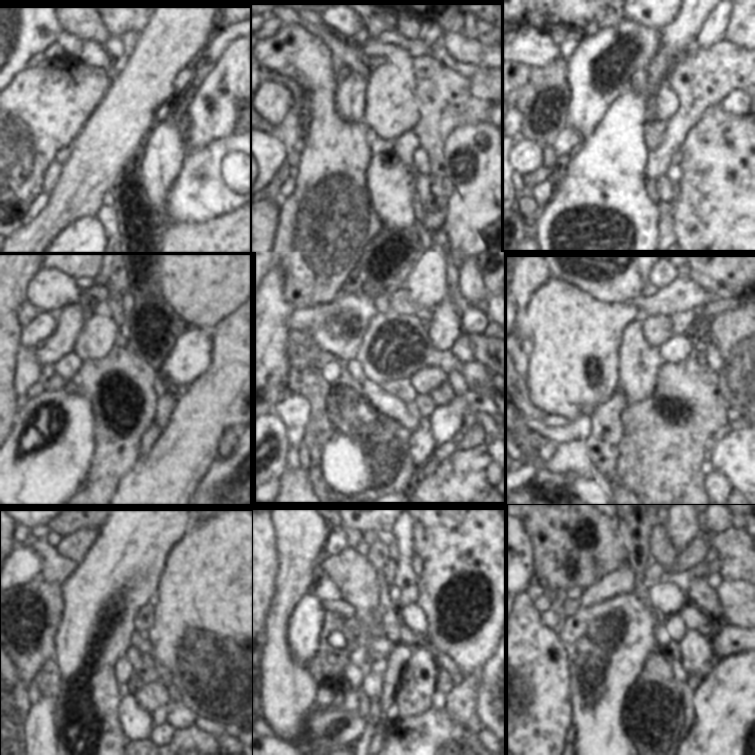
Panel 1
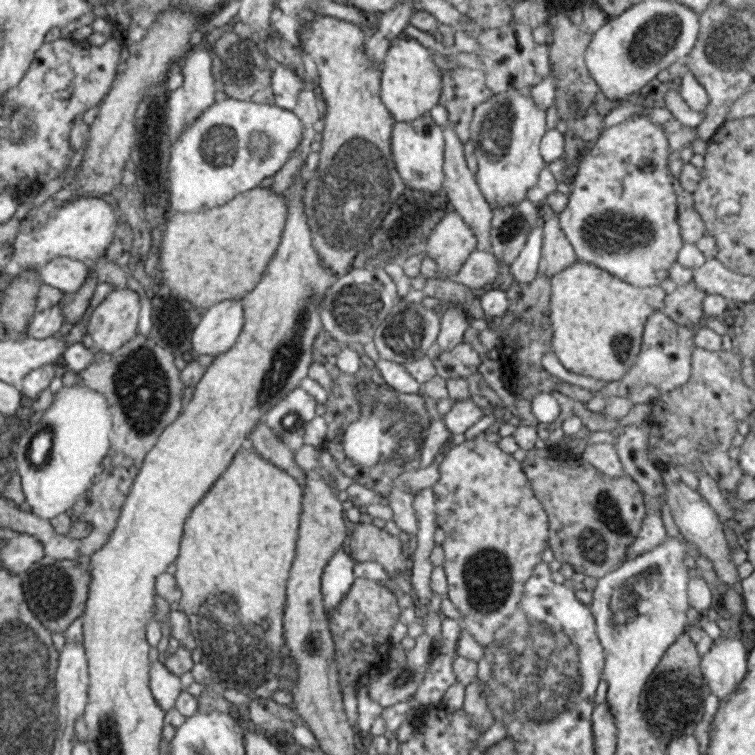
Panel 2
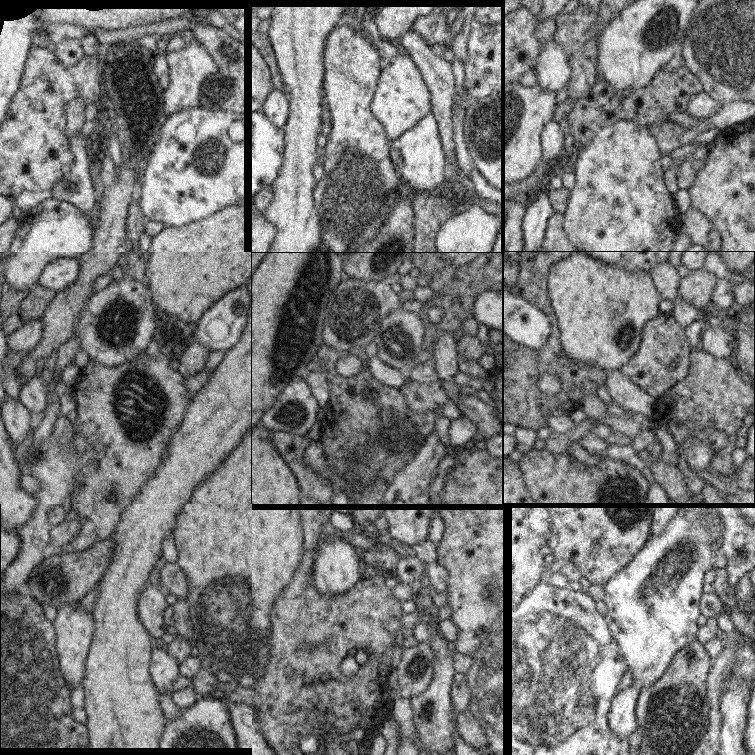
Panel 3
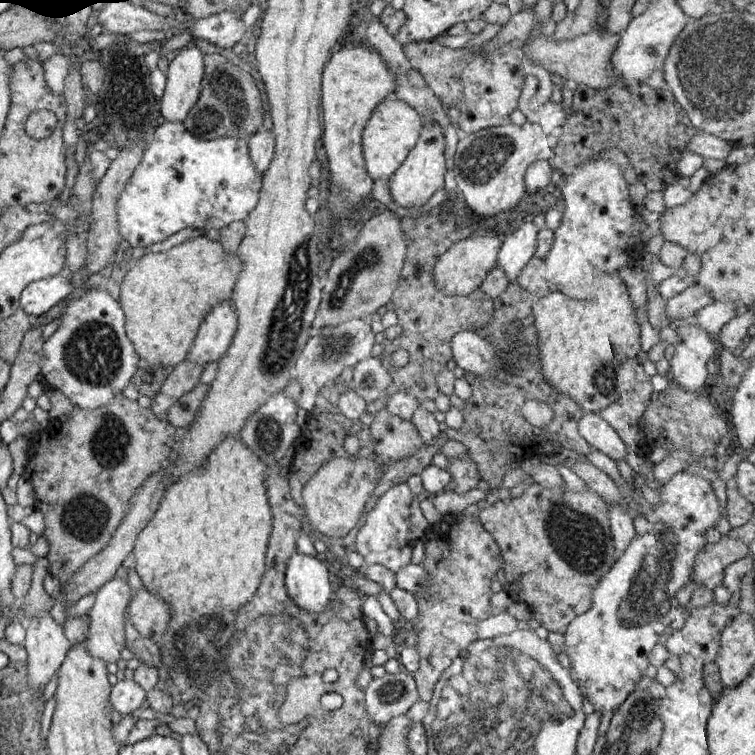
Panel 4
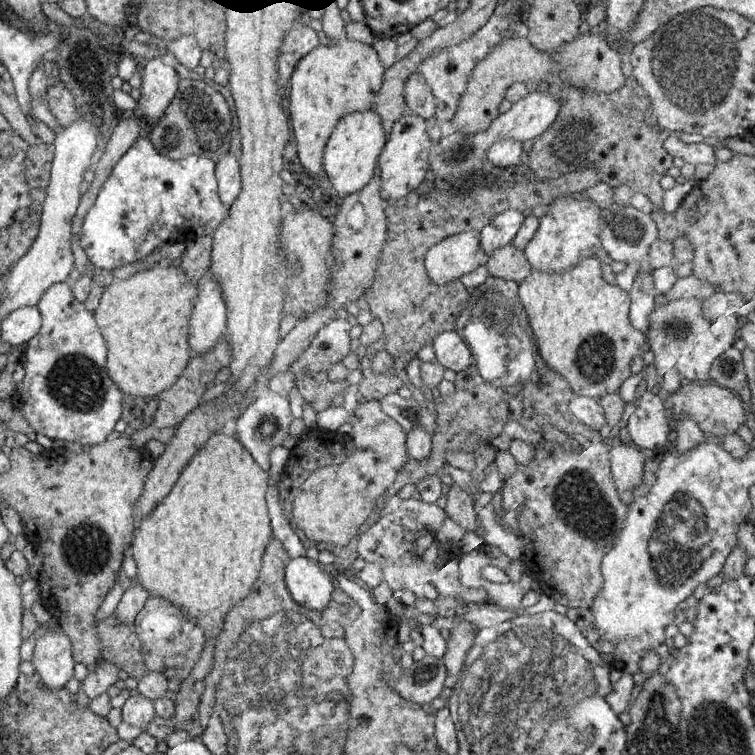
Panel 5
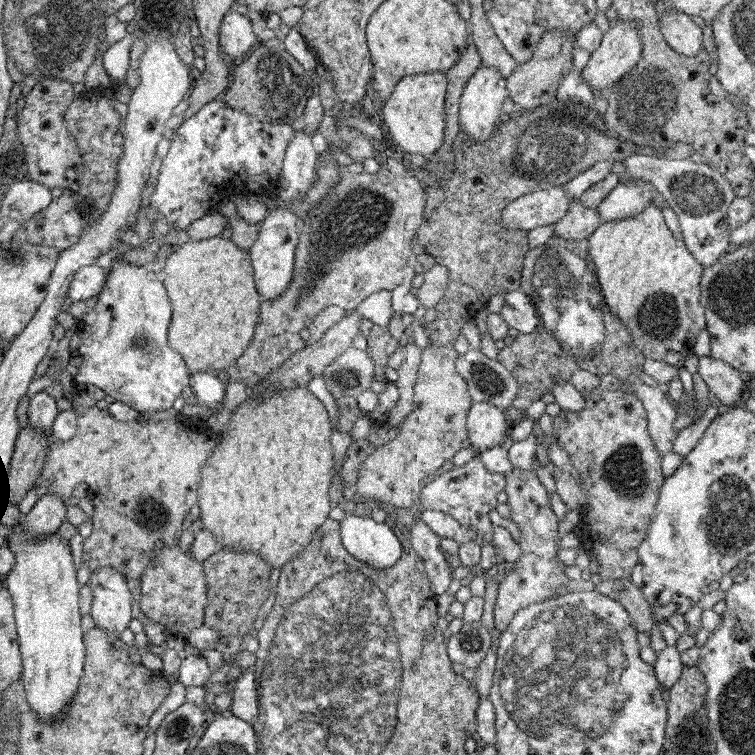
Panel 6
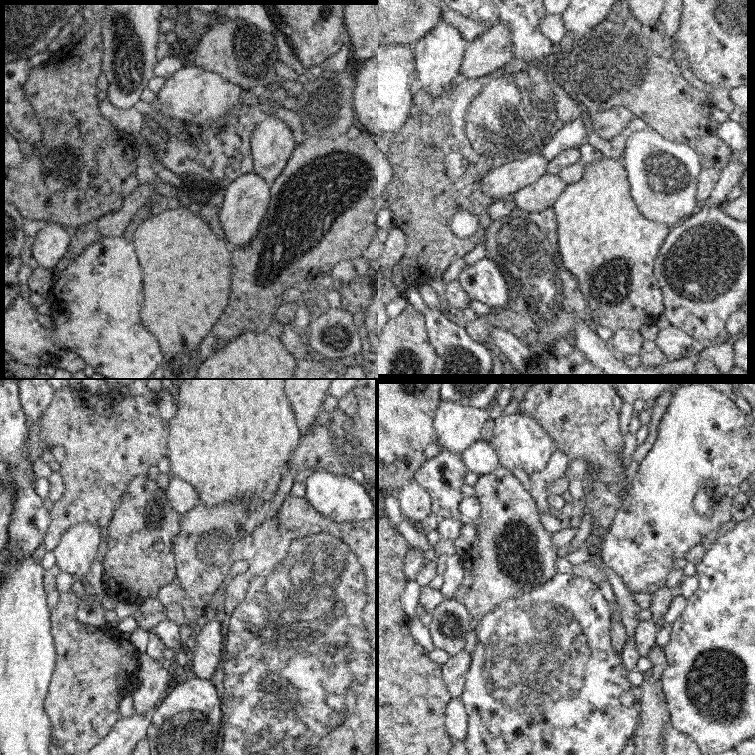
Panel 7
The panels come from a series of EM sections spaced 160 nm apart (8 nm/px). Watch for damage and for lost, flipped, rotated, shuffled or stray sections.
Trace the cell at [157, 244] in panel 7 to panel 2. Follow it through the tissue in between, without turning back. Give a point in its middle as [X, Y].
[221, 254]

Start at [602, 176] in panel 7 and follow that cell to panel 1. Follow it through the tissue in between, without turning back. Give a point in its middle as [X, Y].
[571, 351]

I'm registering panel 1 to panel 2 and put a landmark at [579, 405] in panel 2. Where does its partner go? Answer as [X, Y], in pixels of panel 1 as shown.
[560, 435]

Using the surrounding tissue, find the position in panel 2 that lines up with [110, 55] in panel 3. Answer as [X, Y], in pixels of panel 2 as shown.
[118, 47]

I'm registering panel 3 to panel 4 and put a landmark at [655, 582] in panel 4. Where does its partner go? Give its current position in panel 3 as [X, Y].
[695, 535]

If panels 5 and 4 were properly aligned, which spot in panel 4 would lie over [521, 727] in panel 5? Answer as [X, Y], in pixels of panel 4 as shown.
[489, 746]

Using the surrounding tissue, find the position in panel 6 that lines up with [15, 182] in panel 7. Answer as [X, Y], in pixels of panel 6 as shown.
[41, 217]

